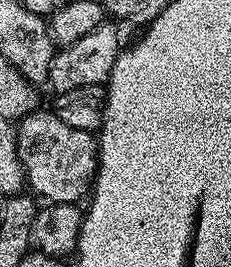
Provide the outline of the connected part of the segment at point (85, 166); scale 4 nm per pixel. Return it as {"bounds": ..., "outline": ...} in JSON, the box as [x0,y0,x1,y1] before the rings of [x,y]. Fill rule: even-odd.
{"bounds":[17,109,97,204],"outline":[[[40,109],[18,120],[17,138],[19,140],[19,160],[23,163],[23,177],[26,186],[40,200],[48,204],[80,202],[79,198],[88,194],[95,177],[97,166],[97,139],[92,132],[75,129],[57,118],[50,110]]]}

